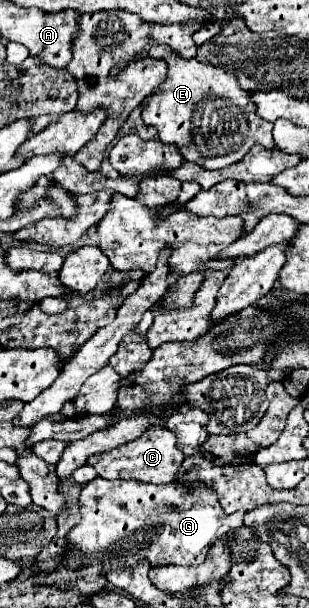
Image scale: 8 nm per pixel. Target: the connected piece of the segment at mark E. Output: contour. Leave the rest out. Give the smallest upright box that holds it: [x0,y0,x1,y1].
[137,44,275,170]

